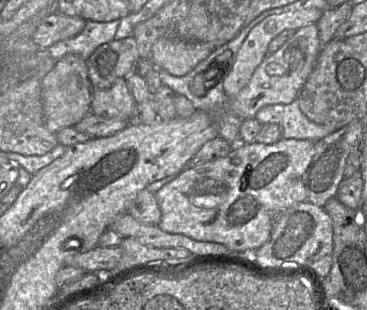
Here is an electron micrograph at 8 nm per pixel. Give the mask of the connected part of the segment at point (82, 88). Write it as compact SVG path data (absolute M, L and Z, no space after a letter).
M74 54L65 55L55 62L54 67L40 80L40 83L45 125L50 132L56 133L62 128L73 127L91 112L92 85L88 76L87 60Z

